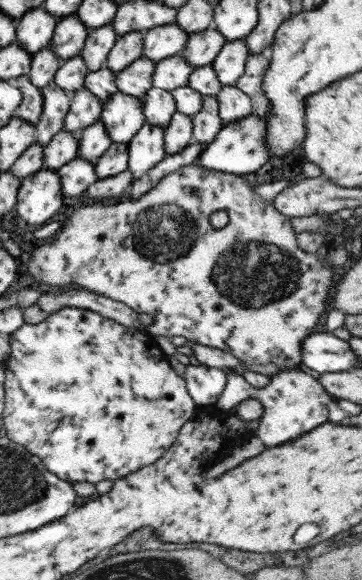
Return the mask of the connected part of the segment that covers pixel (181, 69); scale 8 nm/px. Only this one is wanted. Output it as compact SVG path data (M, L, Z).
M179 54L164 58L164 60L154 63L151 87L170 92L176 88L186 86L188 75L193 70Z

